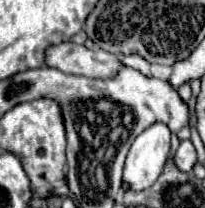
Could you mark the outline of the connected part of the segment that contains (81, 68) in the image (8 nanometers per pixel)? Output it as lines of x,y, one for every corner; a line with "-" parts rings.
71,41
47,49
45,63
67,75
83,75
89,79
111,79
123,65
117,55
111,55
103,49
87,49
85,45

